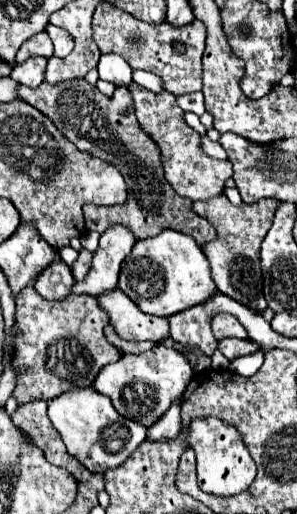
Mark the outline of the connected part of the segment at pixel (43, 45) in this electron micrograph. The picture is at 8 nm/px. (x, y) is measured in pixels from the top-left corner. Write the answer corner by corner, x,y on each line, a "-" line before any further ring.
46,31
30,37
30,41
26,41
18,55
16,55
16,63
24,63
28,57
34,57
34,55
42,55
42,57
52,57
54,55
54,49
52,49
52,41
48,37

